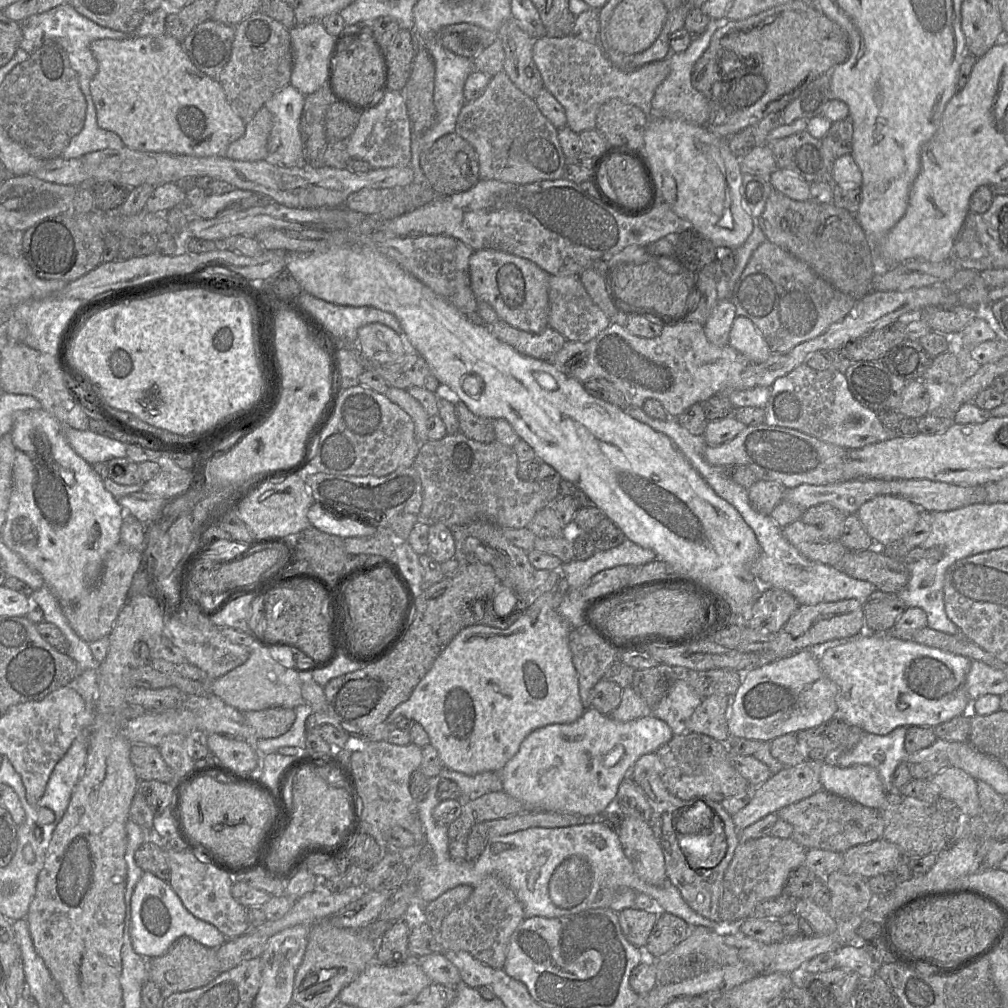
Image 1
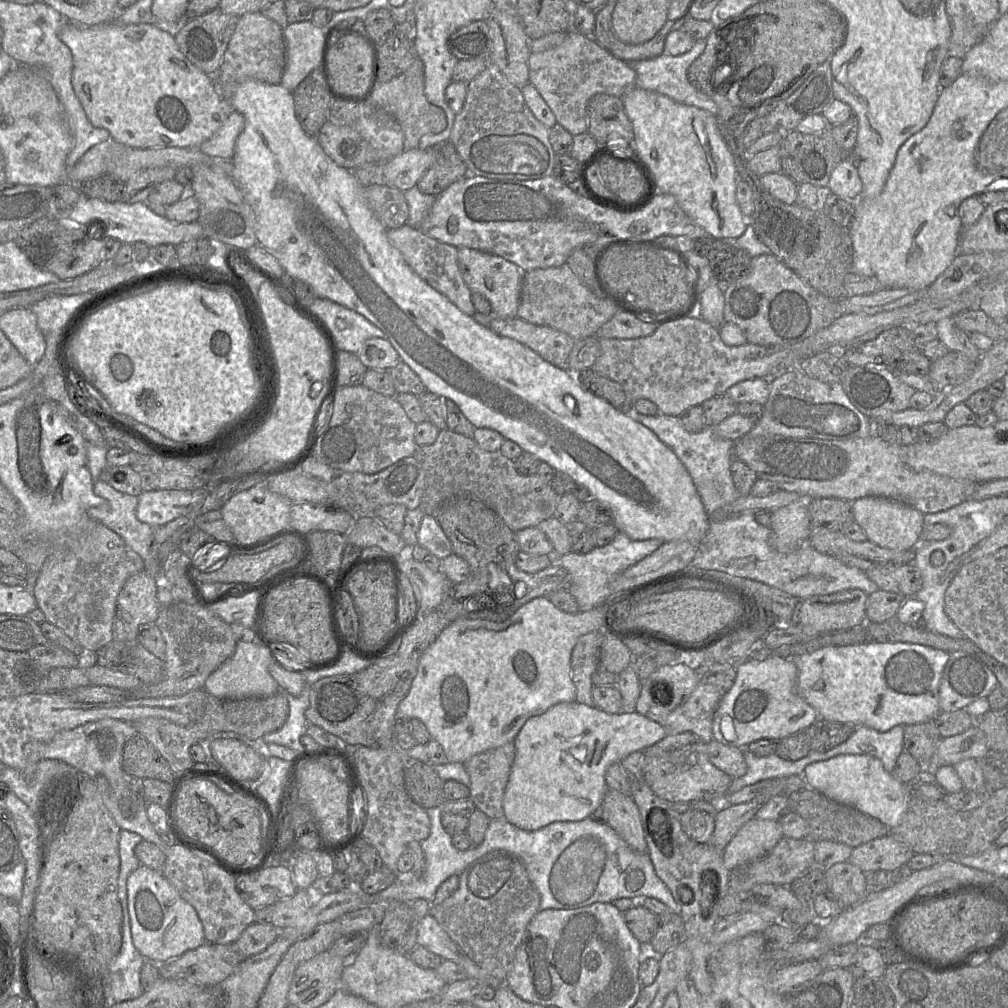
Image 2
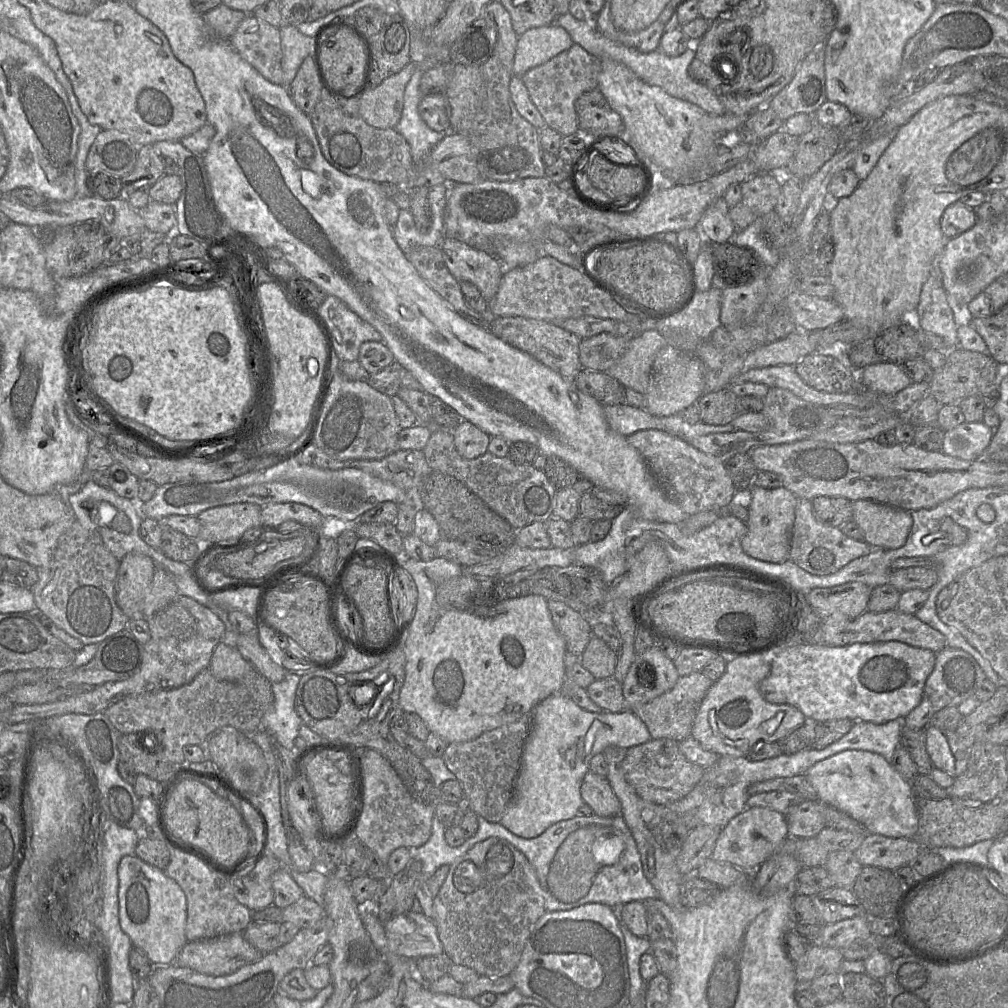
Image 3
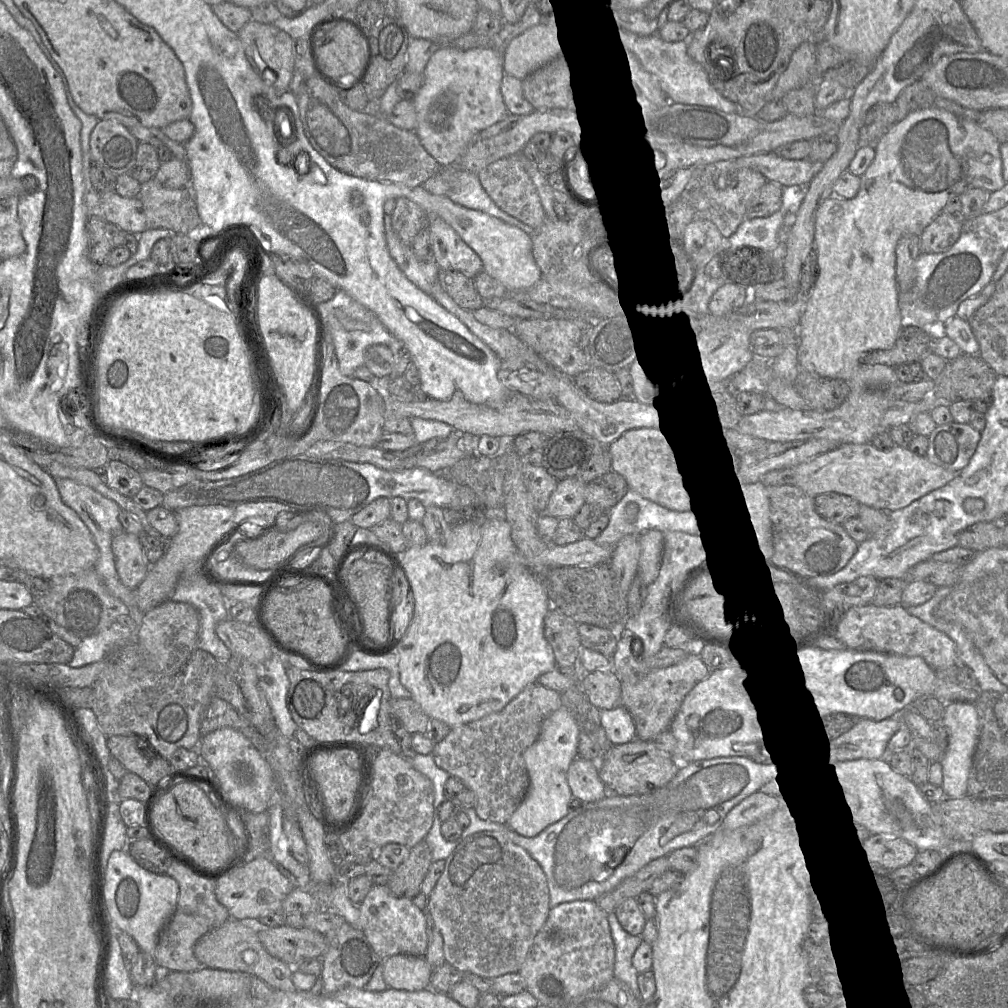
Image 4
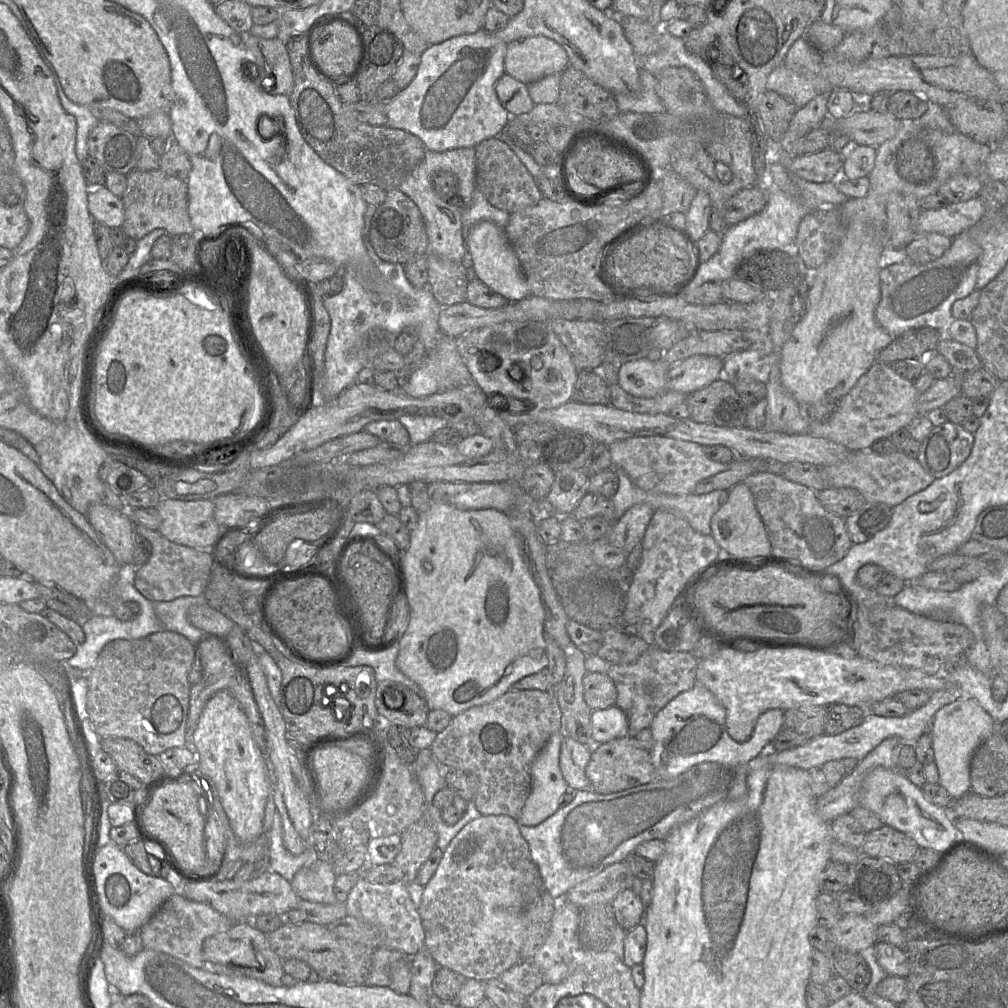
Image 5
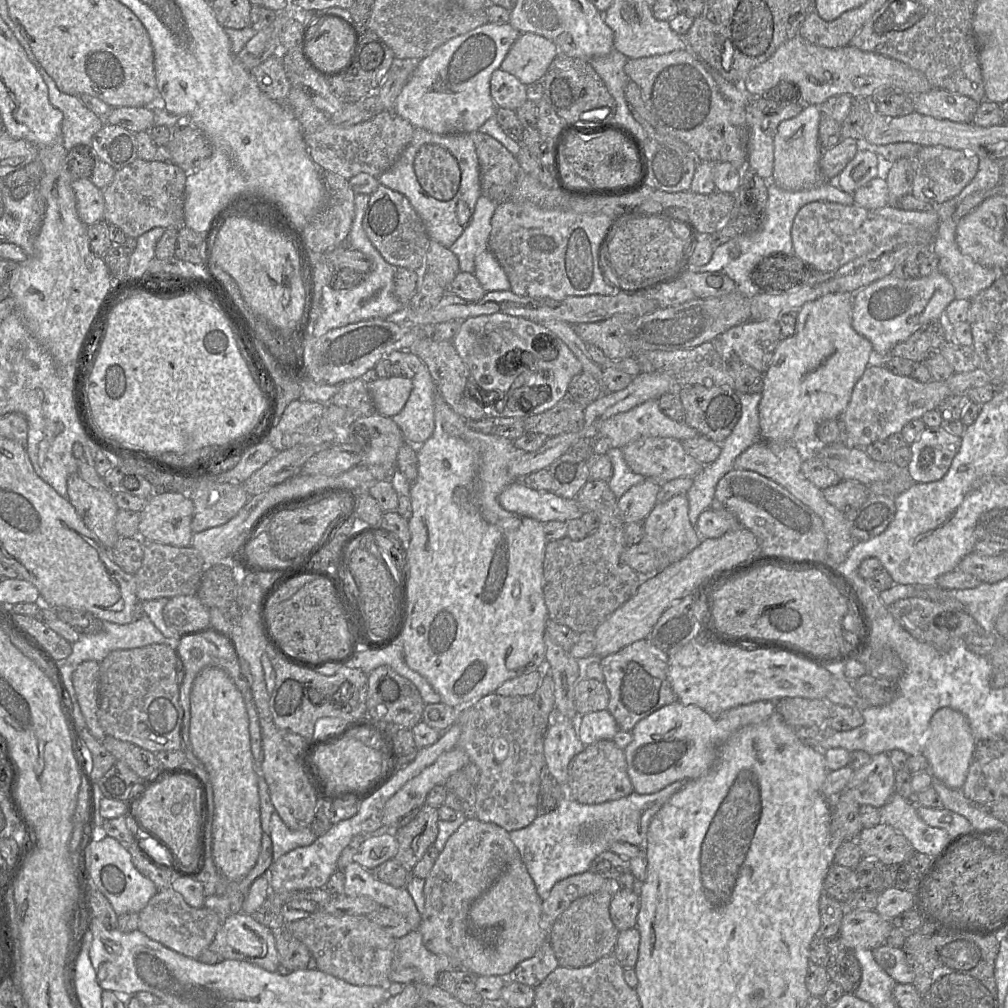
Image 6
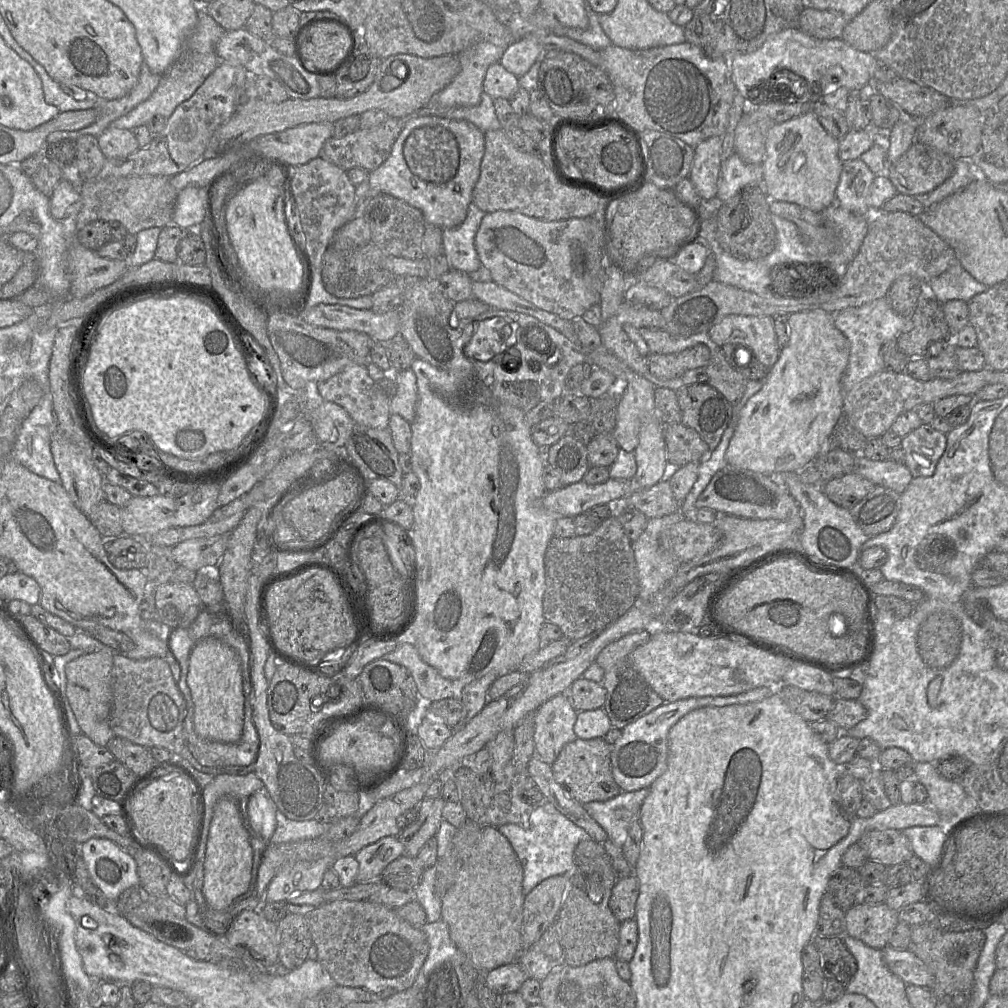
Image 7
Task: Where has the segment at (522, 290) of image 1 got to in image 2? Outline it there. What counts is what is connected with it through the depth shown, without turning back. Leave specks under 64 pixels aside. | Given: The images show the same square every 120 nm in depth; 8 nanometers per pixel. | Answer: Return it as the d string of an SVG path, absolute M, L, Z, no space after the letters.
M458 248L457 261L462 278L470 291L483 295L490 303L495 317L517 317L524 272L514 263L491 253Z

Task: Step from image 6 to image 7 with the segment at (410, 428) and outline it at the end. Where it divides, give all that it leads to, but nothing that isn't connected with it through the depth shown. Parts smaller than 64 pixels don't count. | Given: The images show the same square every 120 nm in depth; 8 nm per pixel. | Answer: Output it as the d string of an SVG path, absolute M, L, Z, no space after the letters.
M409 368L405 371L387 374L395 382L395 394L390 397L389 402L390 415L399 415L411 424L416 415L418 400L415 373Z

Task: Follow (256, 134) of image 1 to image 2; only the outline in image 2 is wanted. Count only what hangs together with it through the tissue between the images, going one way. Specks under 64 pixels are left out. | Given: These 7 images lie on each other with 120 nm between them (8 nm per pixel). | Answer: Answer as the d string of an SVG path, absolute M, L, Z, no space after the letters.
M232 110L220 129L199 146L200 151L212 157L232 159L236 140L244 125L244 116Z

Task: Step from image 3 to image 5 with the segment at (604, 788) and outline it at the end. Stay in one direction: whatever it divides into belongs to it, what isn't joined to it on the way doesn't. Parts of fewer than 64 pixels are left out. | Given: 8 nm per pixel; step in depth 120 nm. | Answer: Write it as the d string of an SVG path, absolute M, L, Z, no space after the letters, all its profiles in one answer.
M566 736L561 744L559 766L569 790L586 790L590 782L586 776L586 767L591 757L589 746L580 744Z

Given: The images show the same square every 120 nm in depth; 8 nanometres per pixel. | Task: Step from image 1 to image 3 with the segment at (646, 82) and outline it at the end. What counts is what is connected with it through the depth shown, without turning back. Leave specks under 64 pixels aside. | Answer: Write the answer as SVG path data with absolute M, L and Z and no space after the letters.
M579 44L559 53L548 62L528 70L521 78L529 97L546 122L546 126L562 136L576 134L579 130L575 101L585 92L598 87L600 60Z

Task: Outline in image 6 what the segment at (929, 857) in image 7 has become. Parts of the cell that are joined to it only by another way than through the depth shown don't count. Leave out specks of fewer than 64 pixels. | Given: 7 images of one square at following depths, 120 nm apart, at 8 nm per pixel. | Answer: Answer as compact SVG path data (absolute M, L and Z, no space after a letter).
M894 793L879 811L881 822L904 835L916 852L933 857L951 840L946 830L931 827L920 818L913 799Z

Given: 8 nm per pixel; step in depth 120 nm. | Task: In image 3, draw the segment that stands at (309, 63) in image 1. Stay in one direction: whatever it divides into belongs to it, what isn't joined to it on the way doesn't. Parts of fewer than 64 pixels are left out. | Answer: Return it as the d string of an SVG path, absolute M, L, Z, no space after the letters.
M284 24L280 27L282 42L282 69L284 73L284 83L288 86L295 78L299 67L304 59L314 54L317 47L316 31L313 36L307 36L301 33L296 25Z

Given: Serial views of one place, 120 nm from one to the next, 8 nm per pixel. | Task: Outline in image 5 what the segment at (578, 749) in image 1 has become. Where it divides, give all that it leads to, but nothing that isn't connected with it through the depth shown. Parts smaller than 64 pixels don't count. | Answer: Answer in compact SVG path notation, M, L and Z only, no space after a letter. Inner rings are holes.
M615 705L606 709L593 710L591 712L591 726L592 726L592 741L594 742L594 745L589 745L589 747L596 746L595 744L603 744L605 742L608 742L614 739L626 737L628 733L627 717L624 714L624 712ZM563 731L554 733L531 764L531 791L521 815L516 820L519 826L535 827L552 816L560 808L560 799L569 789L559 766L561 744L565 737L566 734Z

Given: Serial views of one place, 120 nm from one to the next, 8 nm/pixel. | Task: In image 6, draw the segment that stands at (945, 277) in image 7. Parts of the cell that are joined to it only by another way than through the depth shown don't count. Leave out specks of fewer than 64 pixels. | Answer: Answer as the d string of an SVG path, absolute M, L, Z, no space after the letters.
M952 198L943 203L943 205L937 209L942 211L943 219L940 222L937 235L933 240L933 250L938 258L937 270L945 275L952 284L955 299L972 300L981 291L989 288L998 278L1003 269L985 267L974 261L970 256L961 252L956 242L956 228L961 218L970 213L972 210L959 216L957 215L958 206L955 206L956 204L957 201Z

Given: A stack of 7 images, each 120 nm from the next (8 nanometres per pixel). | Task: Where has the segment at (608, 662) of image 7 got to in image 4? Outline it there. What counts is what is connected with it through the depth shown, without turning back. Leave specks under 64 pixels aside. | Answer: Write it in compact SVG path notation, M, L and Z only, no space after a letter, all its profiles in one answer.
M689 653L679 663L650 670L635 682L621 682L621 706L631 715L636 739L652 741L654 737L669 731L687 694L709 675L706 666L697 653Z

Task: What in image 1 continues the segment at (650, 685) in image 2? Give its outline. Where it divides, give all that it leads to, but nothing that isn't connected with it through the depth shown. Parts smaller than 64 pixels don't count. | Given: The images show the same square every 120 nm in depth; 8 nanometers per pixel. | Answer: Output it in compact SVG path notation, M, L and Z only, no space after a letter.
M680 678L670 692L649 709L649 714L666 722L674 735L691 733L686 732L687 720L702 699L684 678Z

